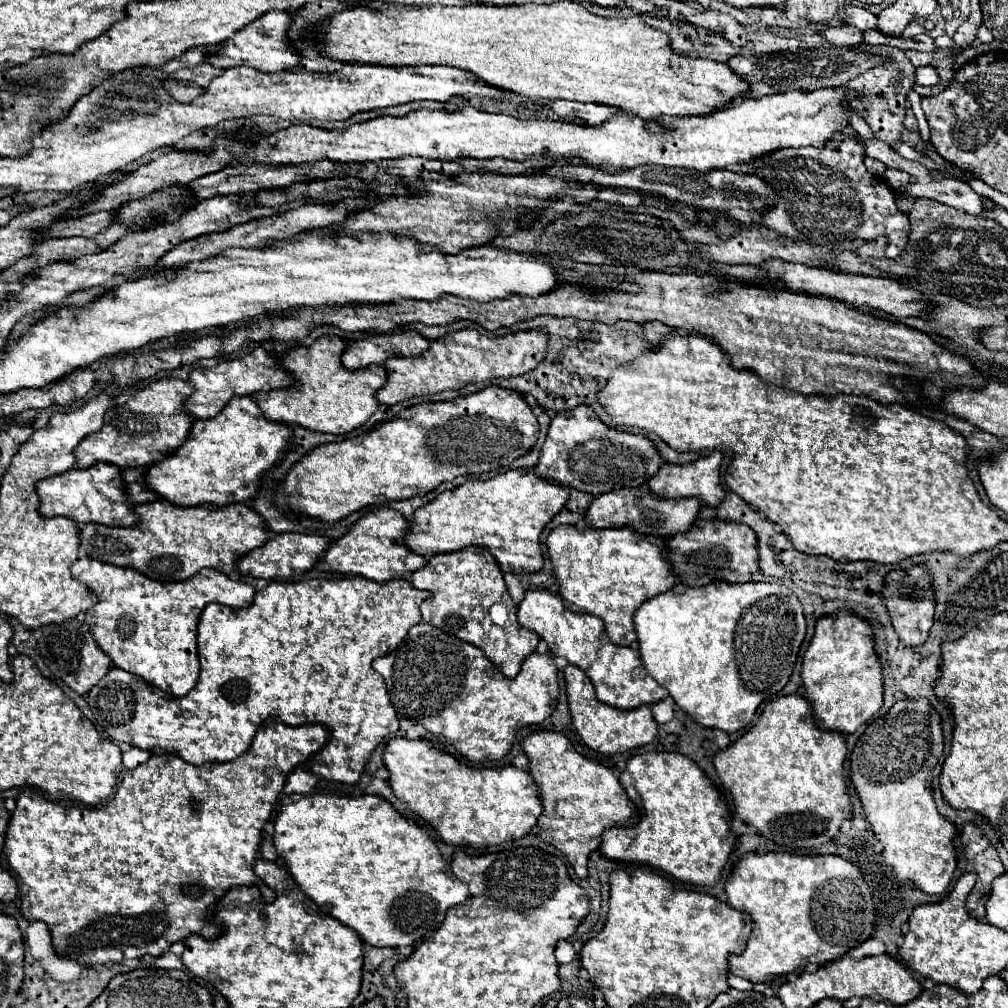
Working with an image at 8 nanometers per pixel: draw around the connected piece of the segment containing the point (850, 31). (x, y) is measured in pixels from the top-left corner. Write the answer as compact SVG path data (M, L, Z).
M842 24L842 26L836 26L836 28L822 28L820 30L820 36L826 42L842 44L842 46L852 46L852 44L862 42L861 31L855 26L848 24Z

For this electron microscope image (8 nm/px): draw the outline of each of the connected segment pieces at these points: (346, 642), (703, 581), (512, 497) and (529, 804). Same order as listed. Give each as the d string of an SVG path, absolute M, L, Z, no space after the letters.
M350 576L350 578L342 578L338 582L334 580L322 579L318 583L318 579L305 579L298 582L273 581L270 582L262 592L256 592L256 600L252 602L252 606L248 608L230 608L224 604L208 604L200 616L198 622L198 654L200 654L200 680L198 684L186 694L186 696L168 696L164 692L158 692L158 688L146 684L142 678L122 670L122 668L112 668L90 692L88 692L88 706L96 718L96 722L106 730L106 734L112 740L118 742L126 742L130 746L138 746L142 750L154 752L168 752L168 754L176 754L182 760L186 760L188 764L204 764L204 762L228 762L238 758L240 754L244 754L254 738L254 732L258 730L258 726L268 718L268 716L280 716L284 724L288 726L302 726L302 724L322 724L326 726L326 730L330 732L328 744L322 748L322 766L324 766L324 780L334 780L334 782L346 782L346 784L356 784L364 772L366 762L370 760L374 748L382 742L384 736L388 736L390 732L398 730L398 716L396 710L390 702L388 690L386 690L386 682L384 678L378 678L378 674L372 670L372 660L378 656L386 656L392 650L396 650L402 640L406 638L408 630L420 622L420 604L430 598L430 594L426 594L424 590L418 590L414 586L410 586L408 580L400 578L400 580L388 580L388 582L374 582L362 576Z
M698 520L690 526L688 532L668 538L664 556L670 562L672 570L680 576L682 584L692 588L706 586L716 580L742 584L752 580L752 574L758 570L758 550L756 550L754 530L734 522L720 522L720 520L700 522Z
M530 468L508 470L490 480L468 480L414 512L414 520L406 532L406 546L424 558L480 546L496 558L504 574L538 572L544 564L540 532L566 504L568 494L570 488L542 480Z
M392 738L392 740L386 744L386 750L384 750L384 754L382 754L382 760L384 760L386 770L390 772L390 780L388 780L388 782L390 782L390 788L392 788L394 796L396 796L402 804L406 804L416 816L420 816L420 818L426 820L432 828L436 828L436 832L440 834L440 838L442 838L446 844L470 846L470 848L488 848L488 846L506 844L506 842L512 842L512 840L518 840L518 838L526 836L526 834L532 830L532 826L536 824L538 816L542 814L542 802L540 802L540 798L538 798L536 784L534 784L532 776L530 776L526 770L518 770L518 768L514 768L514 766L498 766L498 768L494 768L494 770L490 770L490 768L472 768L472 766L468 766L468 764L464 764L464 762L458 762L454 756L442 752L440 748L434 748L434 746L432 746L430 742L426 742L426 740L406 740L406 738Z

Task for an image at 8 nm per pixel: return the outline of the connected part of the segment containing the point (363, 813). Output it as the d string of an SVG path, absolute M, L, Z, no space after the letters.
M290 794L280 800L280 810L272 824L276 854L300 890L320 908L326 906L326 914L356 930L368 946L396 948L416 944L440 926L448 908L468 898L468 886L444 872L446 862L430 836L380 796L344 798L332 794Z

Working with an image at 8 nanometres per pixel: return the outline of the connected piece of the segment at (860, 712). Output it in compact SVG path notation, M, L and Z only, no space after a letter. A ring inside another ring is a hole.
M850 612L822 616L804 654L800 678L804 698L810 702L820 730L852 734L866 724L882 706L882 672L872 648L868 622Z

